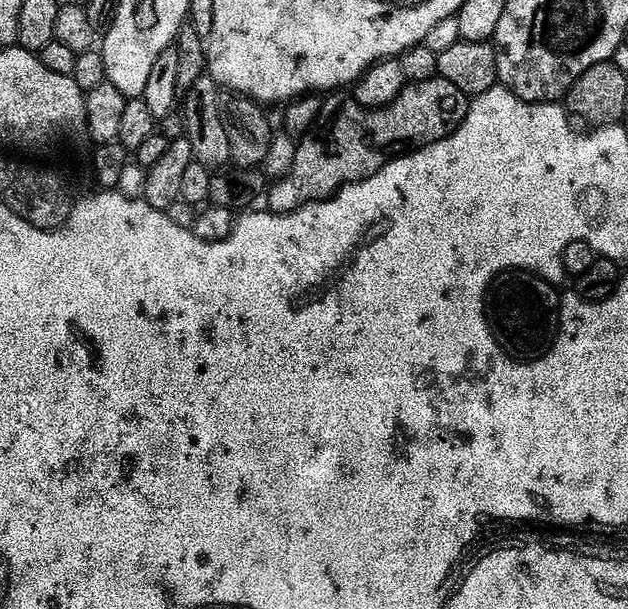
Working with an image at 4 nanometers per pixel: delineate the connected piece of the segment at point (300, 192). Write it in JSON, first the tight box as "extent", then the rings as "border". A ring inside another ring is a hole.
{"extent":[266,77,470,215],"border":[[[439,77],[421,83],[409,83],[387,109],[379,111],[367,111],[365,107],[360,107],[351,94],[329,94],[324,99],[324,109],[320,112],[320,119],[312,134],[296,144],[293,168],[284,179],[271,184],[266,195],[267,210],[273,215],[289,215],[311,203],[331,199],[351,183],[361,183],[374,177],[397,156],[409,154],[421,147],[429,147],[453,135],[462,125],[462,121],[466,121],[469,106],[470,96],[462,93],[462,89],[450,85],[450,81]]]}

